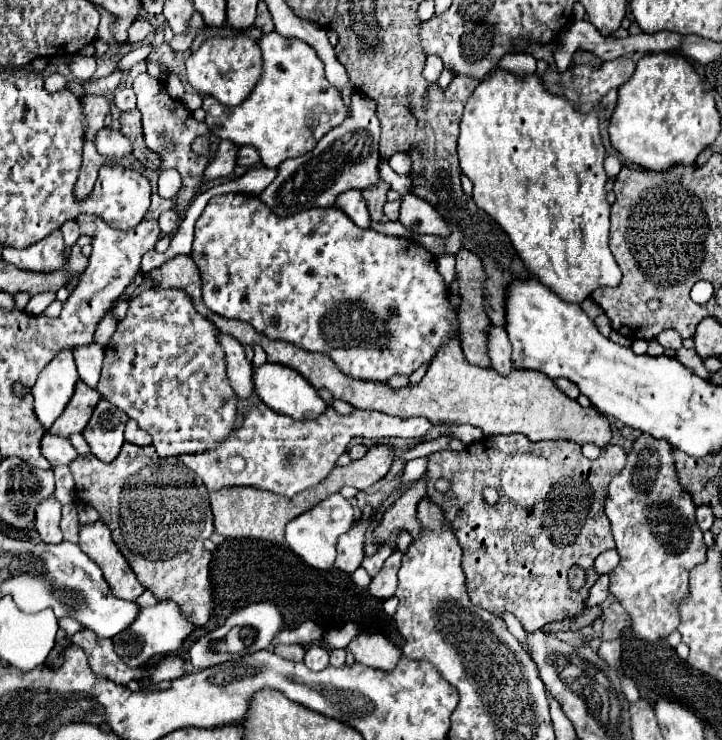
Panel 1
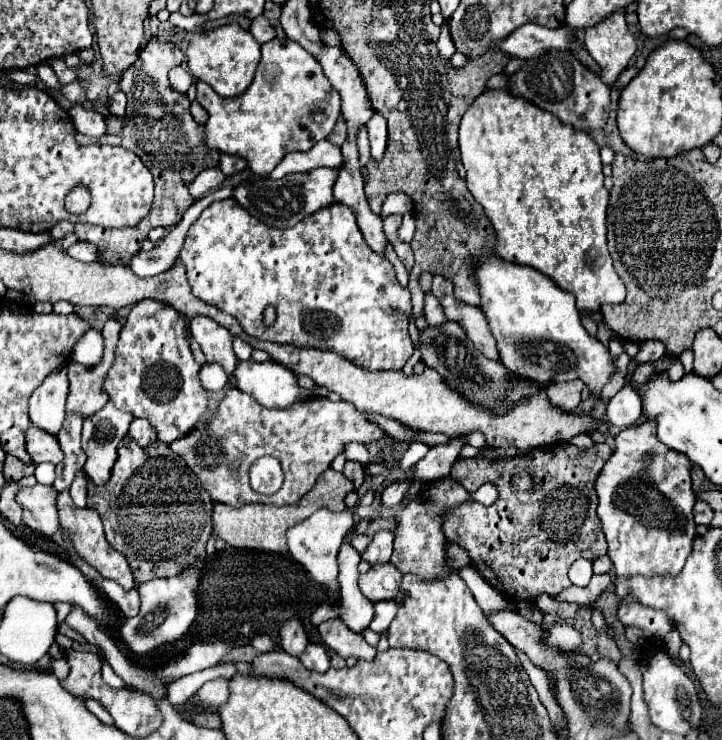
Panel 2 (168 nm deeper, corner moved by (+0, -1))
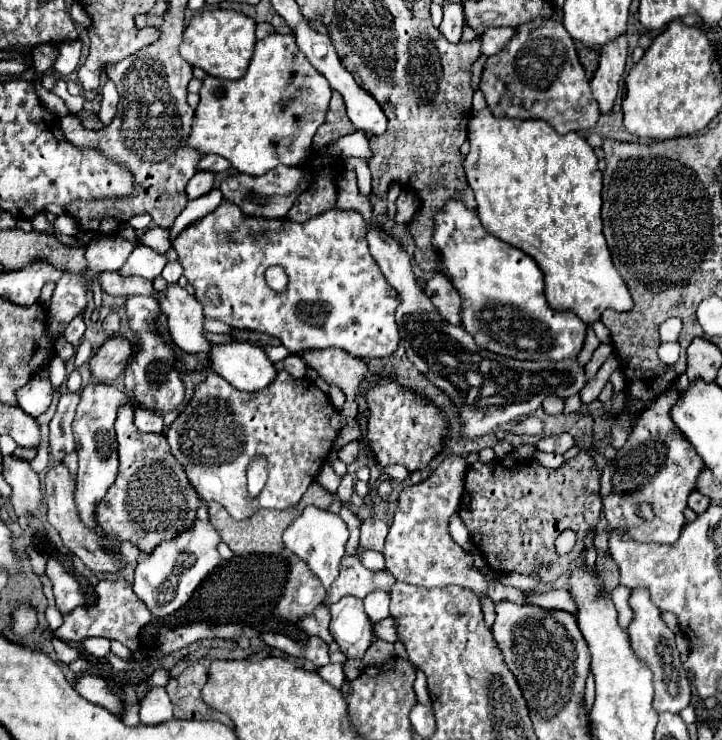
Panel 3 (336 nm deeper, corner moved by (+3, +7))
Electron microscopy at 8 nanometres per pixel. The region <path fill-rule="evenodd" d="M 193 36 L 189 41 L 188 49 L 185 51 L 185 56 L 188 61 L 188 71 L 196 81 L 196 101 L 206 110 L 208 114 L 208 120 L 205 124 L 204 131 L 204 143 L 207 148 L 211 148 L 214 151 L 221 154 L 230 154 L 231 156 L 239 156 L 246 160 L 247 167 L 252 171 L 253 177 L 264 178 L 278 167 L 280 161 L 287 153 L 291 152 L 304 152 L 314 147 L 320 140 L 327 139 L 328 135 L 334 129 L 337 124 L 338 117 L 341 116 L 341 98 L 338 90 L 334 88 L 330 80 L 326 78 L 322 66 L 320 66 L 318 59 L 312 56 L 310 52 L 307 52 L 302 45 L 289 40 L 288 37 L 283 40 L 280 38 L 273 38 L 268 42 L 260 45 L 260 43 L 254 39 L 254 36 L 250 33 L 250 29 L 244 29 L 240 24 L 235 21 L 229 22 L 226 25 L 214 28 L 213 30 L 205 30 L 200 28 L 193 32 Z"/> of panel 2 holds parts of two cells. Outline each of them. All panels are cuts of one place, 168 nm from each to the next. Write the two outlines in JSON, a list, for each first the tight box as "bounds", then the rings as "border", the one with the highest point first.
[{"bounds":[185,21,261,98],"border":[[[232,21],[213,30],[200,28],[193,34],[185,56],[188,71],[195,81],[206,82],[222,98],[236,97],[245,92],[250,87],[261,60],[261,45],[254,39],[250,29],[246,30]]]},{"bounds":[196,37,341,178],"border":[[[275,37],[261,45],[261,60],[256,67],[253,81],[242,94],[222,98],[202,81],[196,82],[196,89],[196,101],[208,114],[204,131],[207,148],[243,158],[253,177],[257,178],[264,178],[272,173],[287,153],[308,151],[320,140],[327,139],[341,116],[340,93],[326,78],[318,59],[288,37],[283,40]]]}]

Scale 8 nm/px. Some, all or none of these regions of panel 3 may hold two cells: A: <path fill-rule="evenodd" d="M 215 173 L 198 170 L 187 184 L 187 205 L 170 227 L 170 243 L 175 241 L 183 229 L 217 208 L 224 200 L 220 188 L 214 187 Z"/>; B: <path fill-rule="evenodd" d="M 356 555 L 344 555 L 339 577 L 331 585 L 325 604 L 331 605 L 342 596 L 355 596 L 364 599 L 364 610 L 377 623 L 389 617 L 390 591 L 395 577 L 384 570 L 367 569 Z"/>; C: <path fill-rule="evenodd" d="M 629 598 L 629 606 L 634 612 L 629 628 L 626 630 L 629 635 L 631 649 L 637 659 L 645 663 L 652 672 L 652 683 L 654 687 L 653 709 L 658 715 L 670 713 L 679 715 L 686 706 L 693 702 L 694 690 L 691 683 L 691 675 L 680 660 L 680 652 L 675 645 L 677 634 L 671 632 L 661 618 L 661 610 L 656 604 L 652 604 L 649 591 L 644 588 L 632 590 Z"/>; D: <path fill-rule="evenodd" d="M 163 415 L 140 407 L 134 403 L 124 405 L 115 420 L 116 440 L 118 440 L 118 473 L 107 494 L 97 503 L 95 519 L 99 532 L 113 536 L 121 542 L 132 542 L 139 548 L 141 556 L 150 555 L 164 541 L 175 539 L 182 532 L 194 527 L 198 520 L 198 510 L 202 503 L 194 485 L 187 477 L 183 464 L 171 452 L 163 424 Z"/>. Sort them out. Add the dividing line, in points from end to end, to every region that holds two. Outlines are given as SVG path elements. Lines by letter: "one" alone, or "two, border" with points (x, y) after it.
A: two, border (214, 187), (205, 194), (189, 200)
B: two, border (389, 592), (375, 589), (363, 598)
C: one
D: two, border (135, 404), (133, 406), (133, 423), (141, 431), (163, 433)

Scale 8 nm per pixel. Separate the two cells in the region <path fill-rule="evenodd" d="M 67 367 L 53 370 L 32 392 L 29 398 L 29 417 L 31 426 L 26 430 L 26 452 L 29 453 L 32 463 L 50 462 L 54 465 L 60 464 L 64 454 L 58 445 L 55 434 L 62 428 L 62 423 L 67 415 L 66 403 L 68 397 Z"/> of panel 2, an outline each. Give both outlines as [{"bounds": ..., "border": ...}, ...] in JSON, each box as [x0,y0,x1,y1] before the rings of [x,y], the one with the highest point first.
[{"bounds":[29,367,67,435],"border":[[[67,367],[53,370],[32,392],[29,398],[31,425],[42,428],[51,435],[58,433],[67,415]]]},{"bounds":[25,425,64,465],"border":[[[31,425],[26,430],[25,446],[26,452],[29,453],[32,463],[35,465],[46,462],[57,465],[64,457],[55,435],[51,435],[35,425]]]}]

